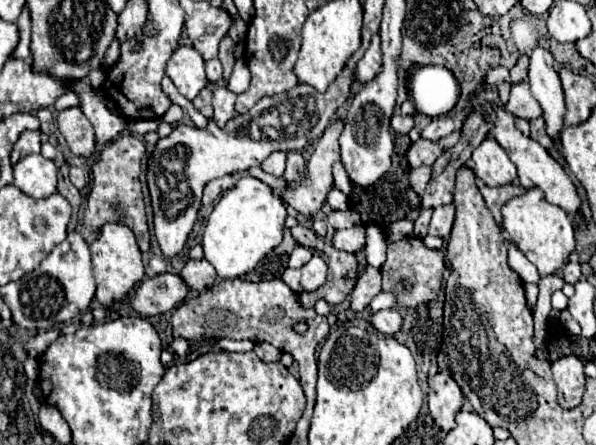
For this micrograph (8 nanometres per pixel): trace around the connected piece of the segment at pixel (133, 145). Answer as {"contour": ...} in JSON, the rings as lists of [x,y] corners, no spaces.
{"contour":[[[132,134],[120,136],[118,140],[110,142],[104,152],[100,154],[100,160],[94,164],[92,174],[92,192],[88,196],[86,208],[84,208],[84,220],[82,220],[82,236],[90,244],[100,236],[100,228],[108,222],[128,224],[132,228],[138,248],[142,252],[150,250],[150,230],[148,230],[148,218],[144,210],[144,198],[142,198],[142,186],[140,186],[140,158],[146,152],[144,142]]]}

